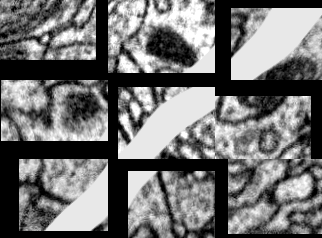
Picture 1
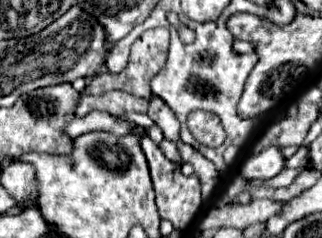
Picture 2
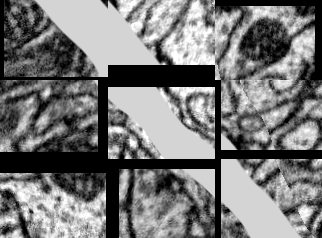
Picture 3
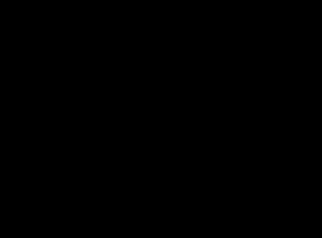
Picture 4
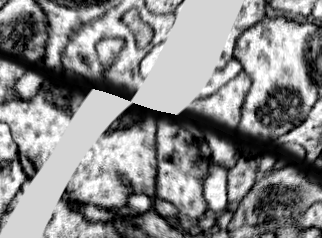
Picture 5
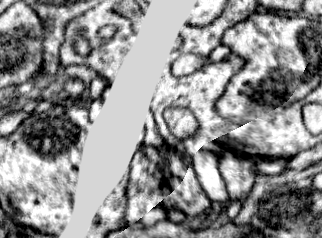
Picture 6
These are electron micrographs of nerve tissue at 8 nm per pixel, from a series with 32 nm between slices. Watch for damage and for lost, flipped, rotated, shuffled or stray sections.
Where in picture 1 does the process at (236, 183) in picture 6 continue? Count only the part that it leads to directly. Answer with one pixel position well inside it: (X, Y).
(232, 185)

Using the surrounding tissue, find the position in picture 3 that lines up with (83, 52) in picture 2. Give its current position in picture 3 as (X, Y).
(65, 64)

